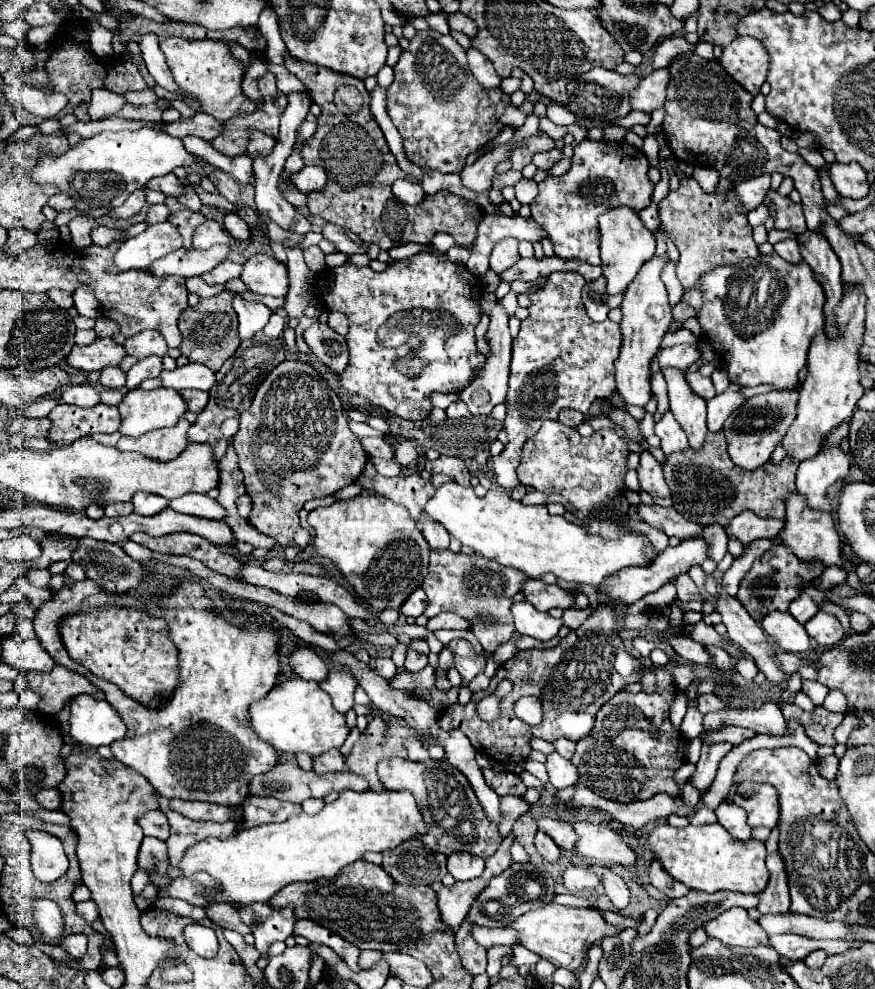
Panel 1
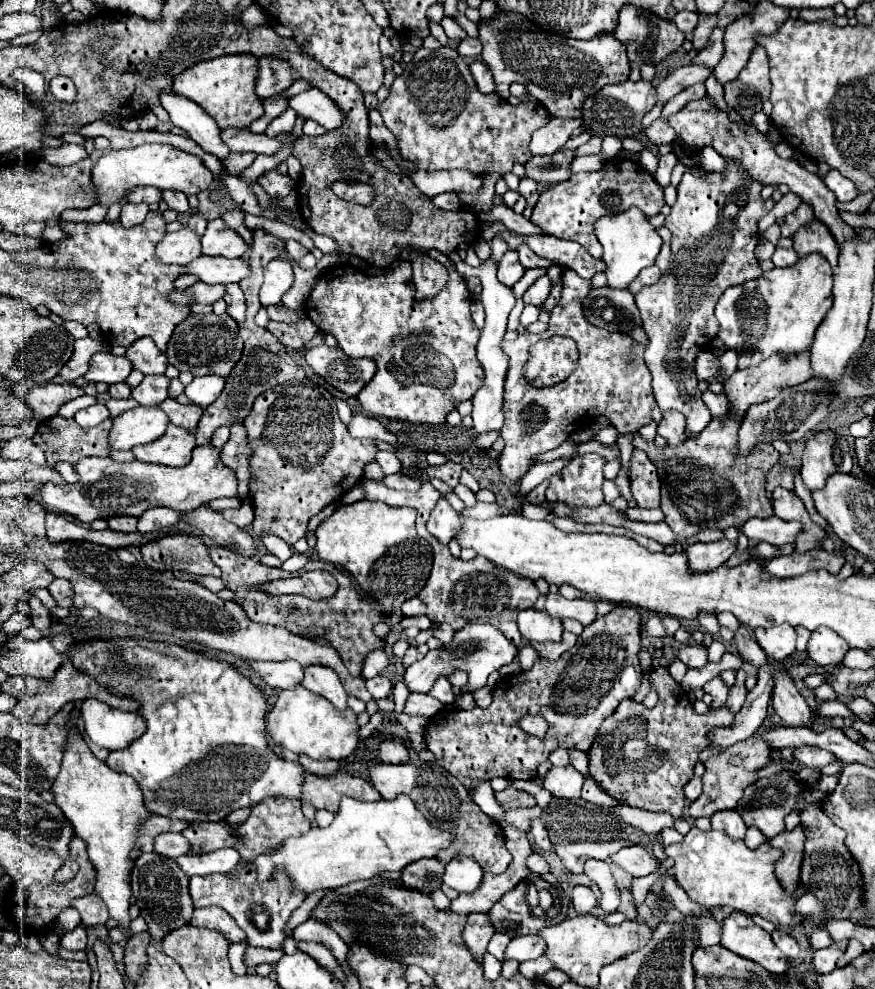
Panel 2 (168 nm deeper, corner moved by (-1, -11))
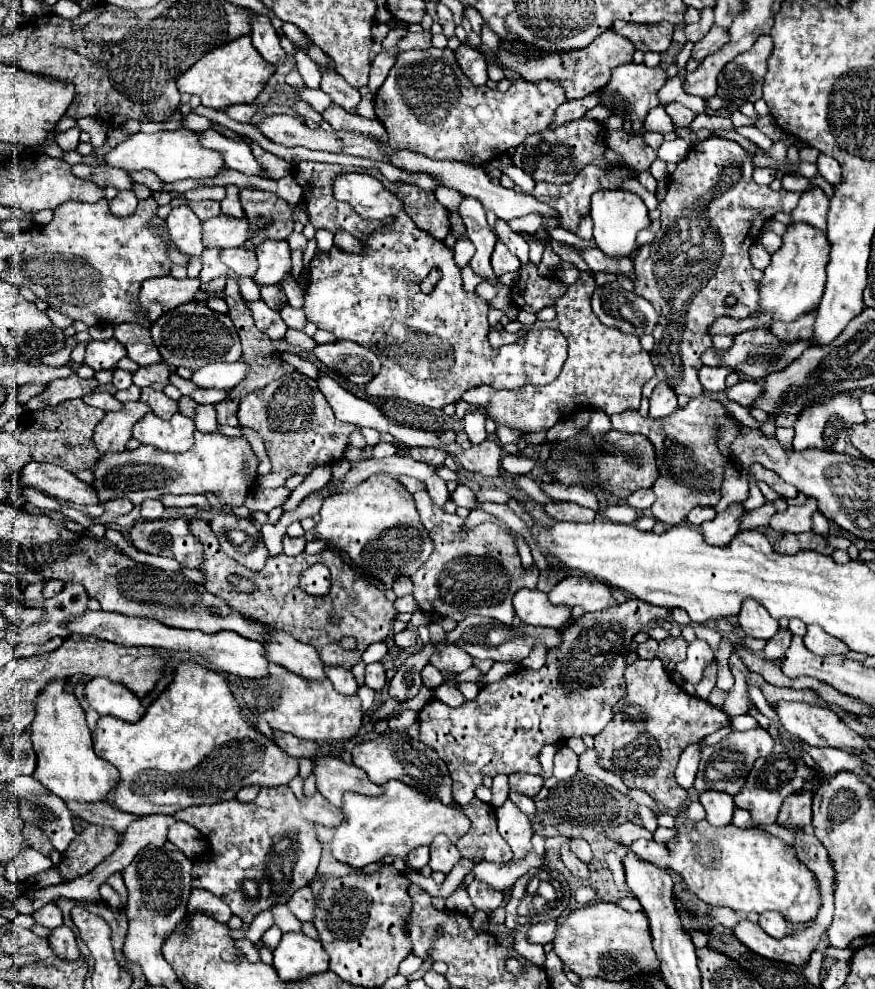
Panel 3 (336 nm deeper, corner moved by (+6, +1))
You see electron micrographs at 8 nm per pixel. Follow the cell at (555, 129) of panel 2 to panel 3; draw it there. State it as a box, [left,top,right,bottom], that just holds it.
[549,95,597,129]

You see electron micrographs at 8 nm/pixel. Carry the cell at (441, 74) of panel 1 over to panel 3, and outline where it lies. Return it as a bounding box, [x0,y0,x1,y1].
[375,47,565,167]

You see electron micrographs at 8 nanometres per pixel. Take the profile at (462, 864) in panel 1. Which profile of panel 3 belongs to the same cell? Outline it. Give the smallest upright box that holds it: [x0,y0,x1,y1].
[429,835,461,873]

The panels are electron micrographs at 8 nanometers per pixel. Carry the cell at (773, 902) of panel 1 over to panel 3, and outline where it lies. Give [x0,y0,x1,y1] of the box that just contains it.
[777,791,813,833]

